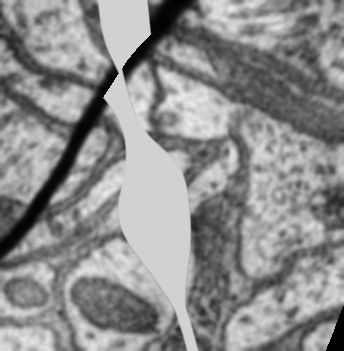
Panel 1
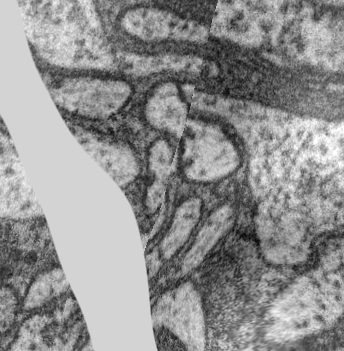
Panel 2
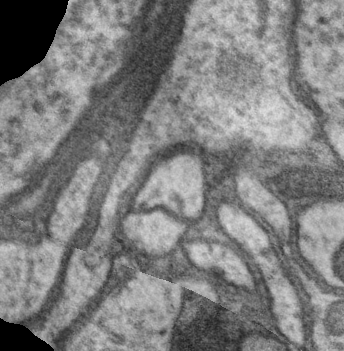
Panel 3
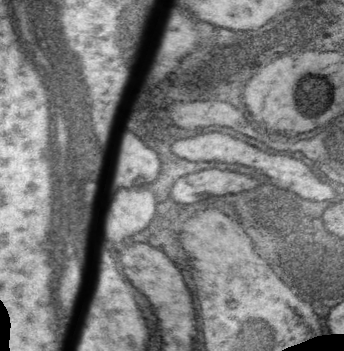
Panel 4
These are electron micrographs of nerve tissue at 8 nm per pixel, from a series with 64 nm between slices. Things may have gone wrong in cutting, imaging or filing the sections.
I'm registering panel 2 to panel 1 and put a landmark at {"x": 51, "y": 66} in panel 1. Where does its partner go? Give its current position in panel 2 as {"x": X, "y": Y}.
{"x": 73, "y": 64}

